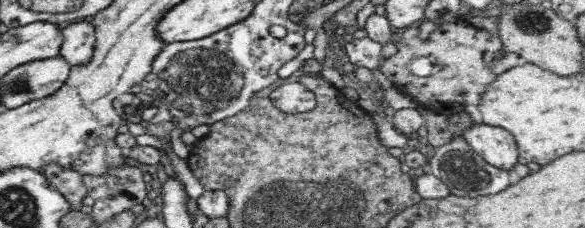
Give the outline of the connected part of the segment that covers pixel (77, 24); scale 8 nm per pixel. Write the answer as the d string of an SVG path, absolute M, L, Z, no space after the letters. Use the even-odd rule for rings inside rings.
M89 19L73 21L62 30L62 35L60 55L69 63L70 67L79 66L91 60L96 34Z

